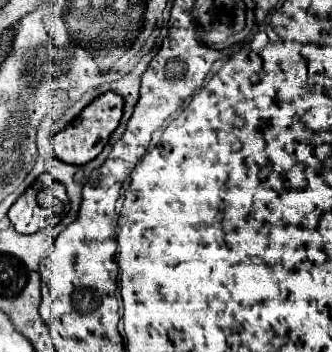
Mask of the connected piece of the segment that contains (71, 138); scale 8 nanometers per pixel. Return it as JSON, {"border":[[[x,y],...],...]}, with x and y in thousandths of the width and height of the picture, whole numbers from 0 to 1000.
{"border":[[[337,259],[289,276],[271,298],[259,298],[247,310],[247,321],[217,349],[205,349],[199,366],[175,372],[157,389],[157,418],[163,418],[169,446],[193,463],[223,463],[223,469],[253,469],[253,463],[289,452],[307,435],[313,412],[325,406],[331,378],[355,361],[355,344],[367,332],[367,298],[373,298],[367,276]]]}

